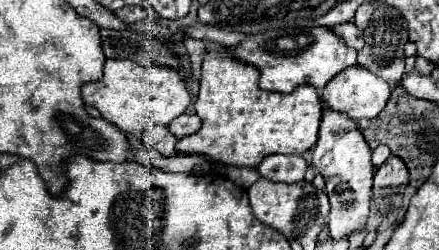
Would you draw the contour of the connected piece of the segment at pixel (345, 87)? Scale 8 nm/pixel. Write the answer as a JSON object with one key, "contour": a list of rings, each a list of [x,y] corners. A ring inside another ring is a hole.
{"contour":[[[352,65],[336,75],[322,91],[322,101],[346,113],[352,119],[378,117],[390,99],[390,85],[364,69],[362,65]]]}

